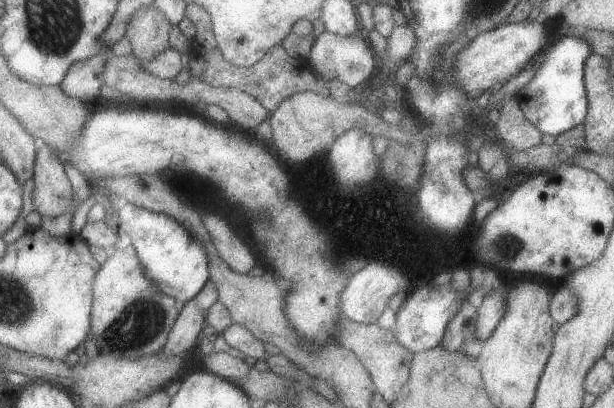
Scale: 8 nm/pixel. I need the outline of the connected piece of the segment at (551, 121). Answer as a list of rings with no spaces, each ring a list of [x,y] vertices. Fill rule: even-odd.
[[[560,37],[552,47],[539,56],[540,63],[533,78],[518,92],[516,99],[528,122],[532,123],[532,126],[535,126],[540,133],[557,137],[586,120],[589,104],[585,87],[584,65],[592,53],[592,47],[586,43],[586,39]]]

